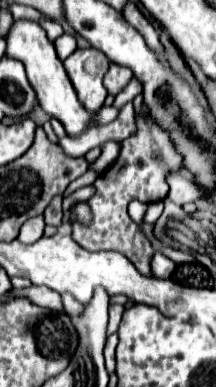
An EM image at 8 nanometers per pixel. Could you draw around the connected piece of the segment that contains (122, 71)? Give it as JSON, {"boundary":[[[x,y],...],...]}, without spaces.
{"boundary":[[[110,64],[110,70],[104,76],[104,86],[112,96],[116,96],[120,90],[126,88],[126,84],[130,80],[132,80],[132,72],[128,72],[128,68],[120,68],[118,64]]]}

